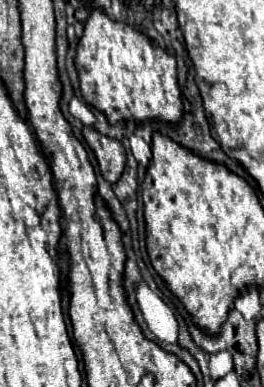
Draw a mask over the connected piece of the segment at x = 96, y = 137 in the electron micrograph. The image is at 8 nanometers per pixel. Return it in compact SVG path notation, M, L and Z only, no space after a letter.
M84 127L82 137L86 139L88 147L94 151L102 177L114 185L122 175L124 163L126 163L126 153L122 143L98 133L94 127Z

